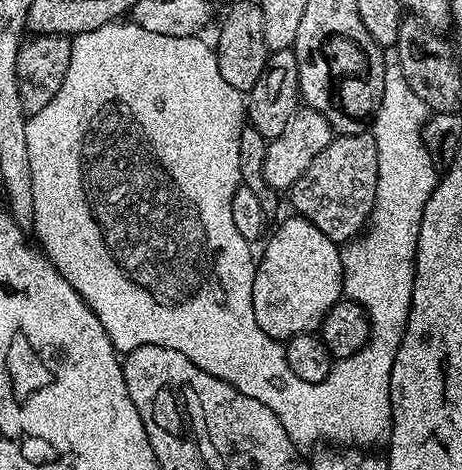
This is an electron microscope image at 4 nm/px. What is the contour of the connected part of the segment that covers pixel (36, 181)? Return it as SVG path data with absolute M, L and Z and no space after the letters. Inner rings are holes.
M118 19L99 27L95 31L76 34L72 38L71 63L67 67L67 75L63 78L63 87L55 91L55 99L43 107L43 111L32 114L26 120L27 131L27 159L31 159L31 187L35 195L35 207L33 208L32 232L37 232L41 240L40 248L53 266L57 269L71 287L84 301L95 311L99 323L103 323L103 331L111 339L111 343L117 348L118 354L124 355L135 351L139 347L158 345L159 347L171 347L187 359L195 362L203 371L223 379L231 387L235 387L243 395L251 399L259 399L263 407L271 407L283 423L287 435L293 440L294 445L316 446L317 440L328 443L333 447L377 447L384 446L389 436L393 434L393 404L391 403L391 367L395 363L395 355L399 351L399 343L405 334L405 328L409 322L411 311L411 295L415 283L415 263L417 262L417 240L419 239L419 227L423 219L423 209L427 199L431 199L433 188L439 180L438 166L433 164L431 155L425 150L425 144L421 138L421 132L425 126L425 120L430 117L431 111L411 91L411 83L403 75L400 65L389 63L385 66L385 82L383 83L383 99L379 103L377 113L371 122L371 132L377 150L379 151L379 179L375 191L375 203L373 215L369 219L367 228L356 239L348 242L341 249L341 268L345 270L345 284L343 293L348 300L357 301L365 308L369 315L369 344L350 357L343 357L333 362L333 369L327 375L325 381L319 384L307 383L287 367L287 359L282 346L275 343L274 337L267 335L259 323L255 323L255 307L253 306L253 284L255 283L255 260L254 246L235 227L231 216L231 195L235 195L238 185L242 184L240 175L240 137L241 130L247 125L247 101L246 98L223 75L219 75L219 63L212 44L201 41L196 37L172 37L171 35L155 35L155 31L147 31L143 27L133 24L129 19Z

